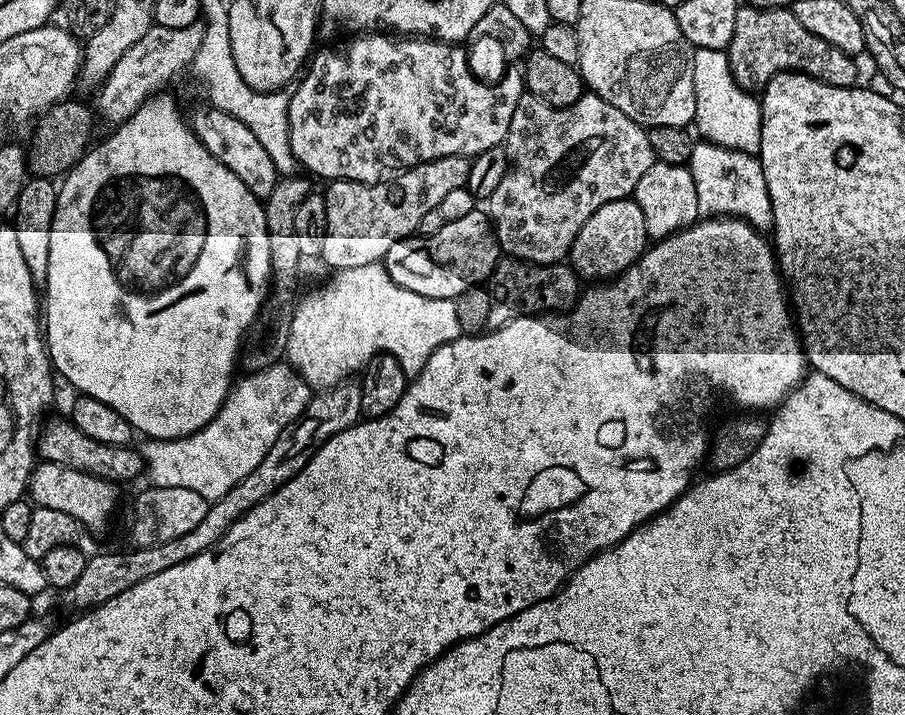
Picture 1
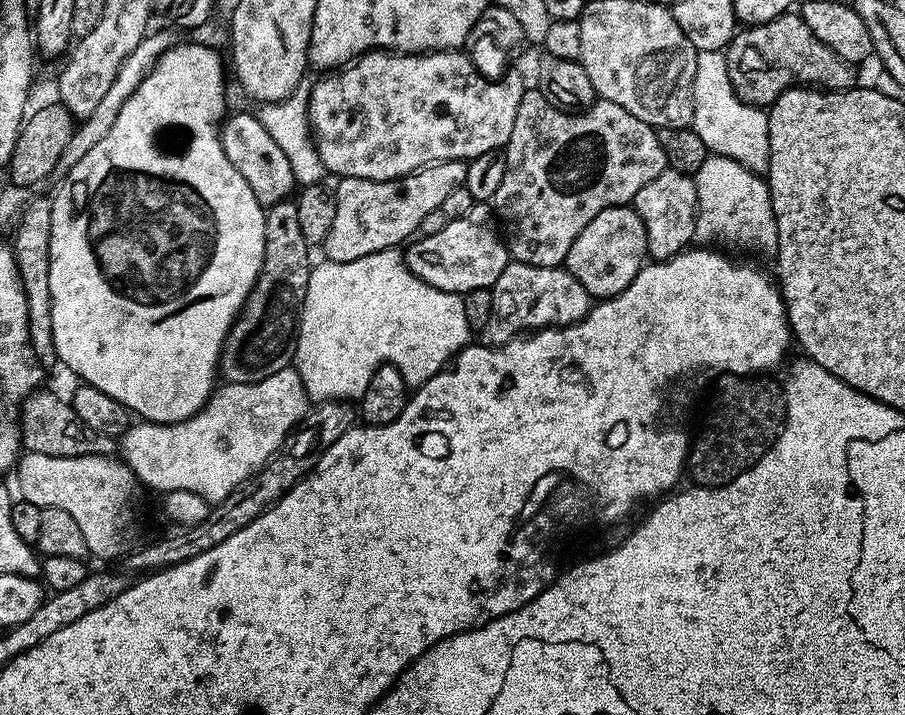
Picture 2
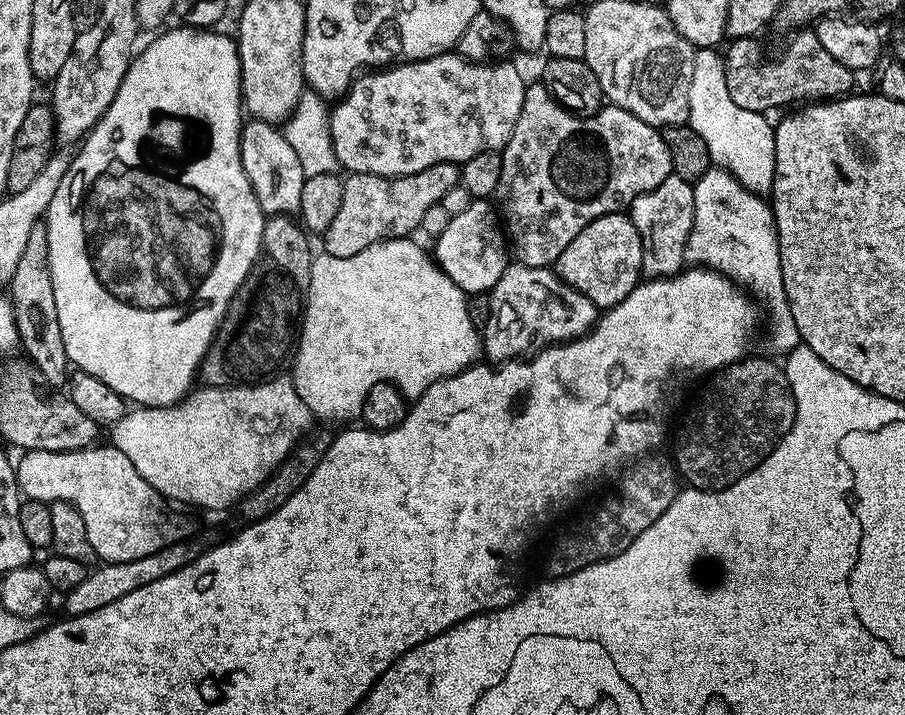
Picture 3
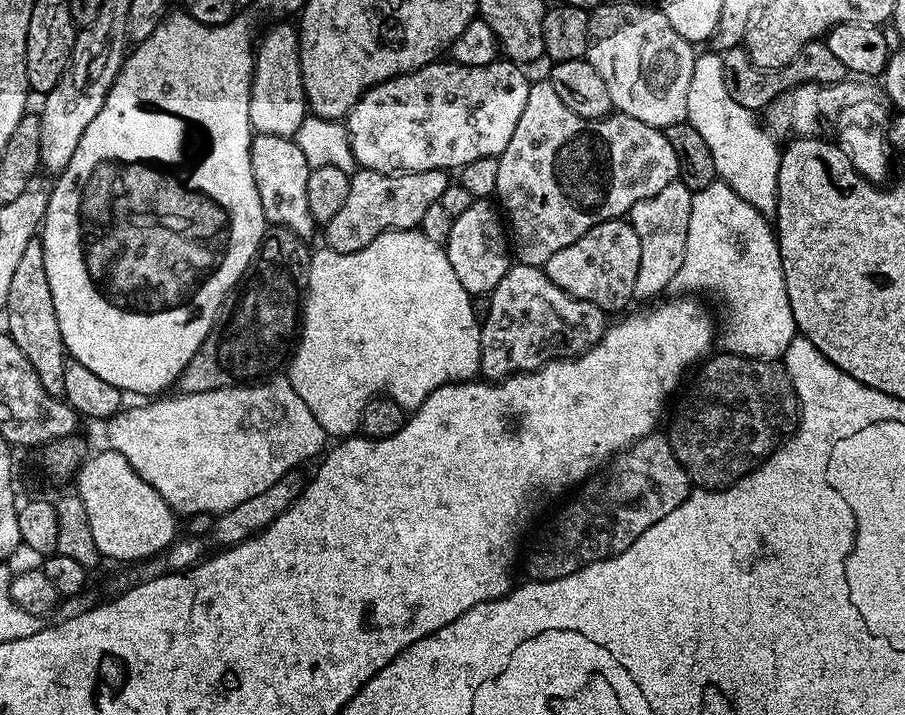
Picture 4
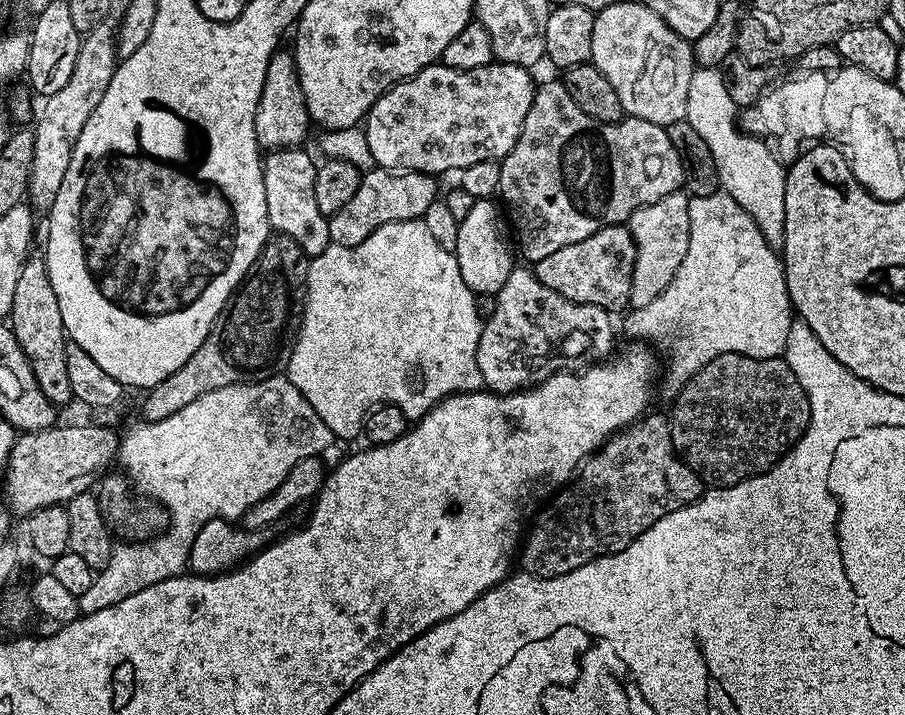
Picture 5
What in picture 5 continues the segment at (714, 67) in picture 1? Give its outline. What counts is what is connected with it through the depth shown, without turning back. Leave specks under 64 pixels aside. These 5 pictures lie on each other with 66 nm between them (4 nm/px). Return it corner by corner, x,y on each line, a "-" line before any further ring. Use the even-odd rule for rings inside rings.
702,68
693,71
688,95
688,115
690,126
698,130
698,135
710,146
714,154
714,166
718,166
720,187
762,230
772,249
779,249
784,243
786,230
786,168
774,154
765,151
761,160
756,160
755,136
743,131
738,123
738,105
726,94
724,73
720,68

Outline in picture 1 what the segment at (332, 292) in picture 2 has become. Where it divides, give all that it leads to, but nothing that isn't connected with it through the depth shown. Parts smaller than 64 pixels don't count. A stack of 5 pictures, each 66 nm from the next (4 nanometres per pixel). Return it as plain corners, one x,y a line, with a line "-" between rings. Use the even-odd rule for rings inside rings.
383,263
354,266
350,270
339,270
332,274
328,285
321,292
310,293
301,302
300,309
297,307
293,311
286,360
313,390
332,388
335,384
355,377
355,372
364,363
367,365
381,354
395,358
404,373
411,378
424,369
434,350
446,346
446,342
457,340
461,334
455,300
426,298
422,294
414,294
414,290
400,286
396,277
385,270

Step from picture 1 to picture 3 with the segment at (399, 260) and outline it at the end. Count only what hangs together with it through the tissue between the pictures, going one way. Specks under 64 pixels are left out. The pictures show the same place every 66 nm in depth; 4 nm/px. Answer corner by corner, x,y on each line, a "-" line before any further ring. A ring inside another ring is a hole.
473,199
472,204
466,206
466,210
462,210
462,214
453,216
450,227
442,230
442,234
435,237
434,259
436,263
466,294
491,293
498,278
502,278
504,269
510,263
505,245
504,248
500,245
506,240
502,226
480,226
480,224
490,224
497,219
497,209
488,200
-
504,252
506,257
504,257

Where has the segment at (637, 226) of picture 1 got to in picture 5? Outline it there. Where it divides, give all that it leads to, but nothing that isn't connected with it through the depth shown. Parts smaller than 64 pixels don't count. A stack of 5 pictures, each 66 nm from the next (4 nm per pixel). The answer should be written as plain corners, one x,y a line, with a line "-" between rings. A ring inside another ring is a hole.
615,224
590,234
590,238
582,238
582,242
562,246
562,250
554,250
554,254
546,254
546,258
535,261
534,271
542,286
554,290
554,294
562,294
562,298
570,298
570,302
609,310
627,309
635,257
632,232
624,224

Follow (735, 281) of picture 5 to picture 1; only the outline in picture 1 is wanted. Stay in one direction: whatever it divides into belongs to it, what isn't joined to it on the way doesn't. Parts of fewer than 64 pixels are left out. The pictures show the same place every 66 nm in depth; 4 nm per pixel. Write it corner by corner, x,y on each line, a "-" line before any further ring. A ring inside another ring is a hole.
696,142
693,143
692,153
688,159
687,168
692,172
692,177
696,183
696,189
698,190
698,210
700,211
701,217
704,218
735,218
738,220
744,220
746,223
752,225
757,232
764,234
769,231
774,222
774,210
772,209
772,203
770,202
770,190
766,186
766,178
762,174
762,166
760,165
759,159
751,152
739,152
733,148
727,148
726,146
718,146
711,142

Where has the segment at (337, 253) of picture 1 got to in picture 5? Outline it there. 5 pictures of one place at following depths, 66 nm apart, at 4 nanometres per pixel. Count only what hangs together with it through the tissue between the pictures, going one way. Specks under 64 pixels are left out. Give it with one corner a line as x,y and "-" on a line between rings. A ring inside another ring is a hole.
373,167
365,171
360,178
358,190
354,190
354,198
328,217
330,238
338,246
358,246
358,242
366,242
378,226
386,226
390,222
403,220
419,220
426,214
430,202
438,199
435,175
427,172
405,172
391,168

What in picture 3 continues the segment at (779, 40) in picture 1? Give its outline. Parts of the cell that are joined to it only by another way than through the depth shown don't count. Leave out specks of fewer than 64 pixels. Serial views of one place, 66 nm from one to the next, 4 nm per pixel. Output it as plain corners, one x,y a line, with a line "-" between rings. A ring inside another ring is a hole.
796,30
792,34
788,49
781,56
771,56
759,44
759,39
751,36
729,43
728,52
723,53
726,90
730,90
730,98
734,98
742,110
768,114
771,108
780,108
791,100
816,102
821,98
847,96
853,91
854,73
826,51
815,31

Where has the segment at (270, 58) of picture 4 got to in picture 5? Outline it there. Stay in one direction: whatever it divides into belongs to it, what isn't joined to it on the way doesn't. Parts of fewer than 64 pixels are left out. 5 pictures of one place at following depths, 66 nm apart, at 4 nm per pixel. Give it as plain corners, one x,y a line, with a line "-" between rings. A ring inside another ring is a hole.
277,50
270,58
270,66
266,66
266,82
256,111
256,140
264,150
295,148
303,145
308,136
310,117
298,78
296,57
291,51
284,51

